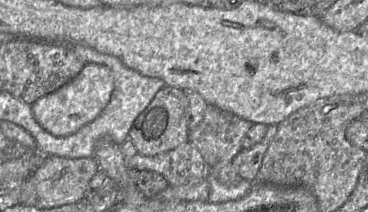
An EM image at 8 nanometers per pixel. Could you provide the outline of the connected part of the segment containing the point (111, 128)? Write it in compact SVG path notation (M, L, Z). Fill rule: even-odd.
M69 44L75 54L82 59L85 64L95 63L108 67L114 78L114 88L109 103L104 110L91 122L84 125L77 132L65 136L56 137L45 129L39 123L34 127L30 123L25 123L22 128L25 129L35 140L37 151L44 156L59 156L65 158L85 158L92 157L95 143L100 138L109 138L114 143L121 145L129 137L129 131L138 117L138 115L149 105L156 93L166 86L165 82L159 78L148 77L127 67L118 57L104 54L93 48L80 44Z

